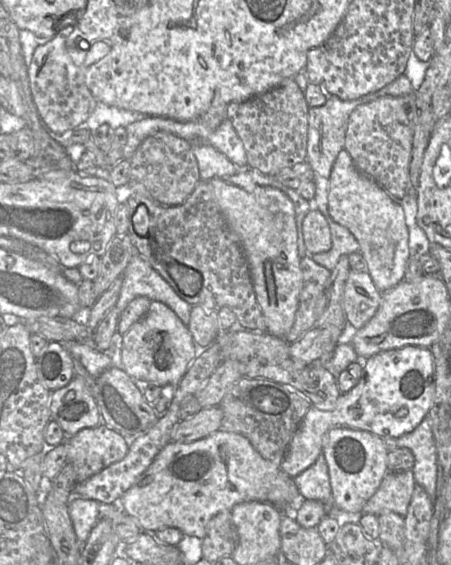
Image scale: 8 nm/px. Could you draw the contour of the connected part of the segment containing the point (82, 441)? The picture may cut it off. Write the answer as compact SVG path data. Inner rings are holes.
M105 425L84 428L64 441L67 462L75 472L76 483L82 483L128 453L131 441Z

